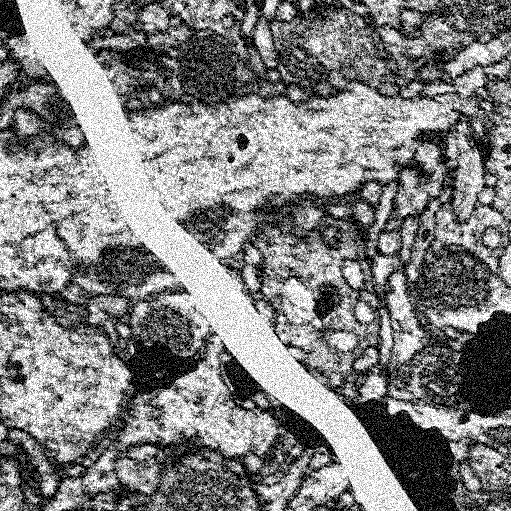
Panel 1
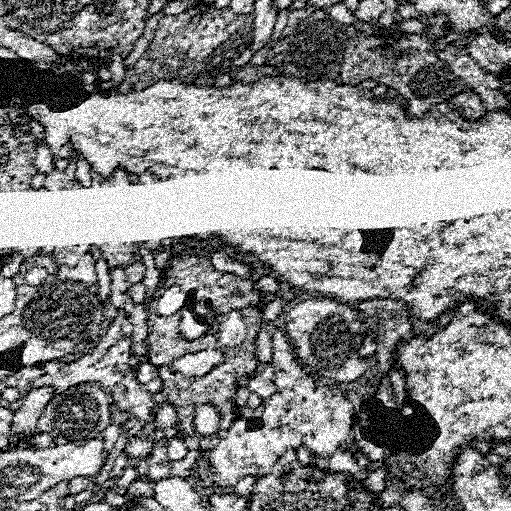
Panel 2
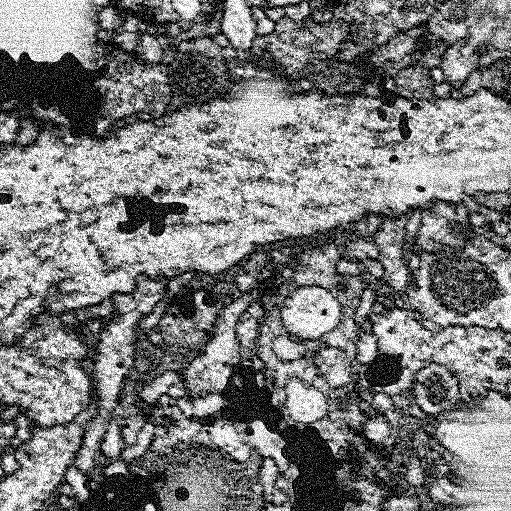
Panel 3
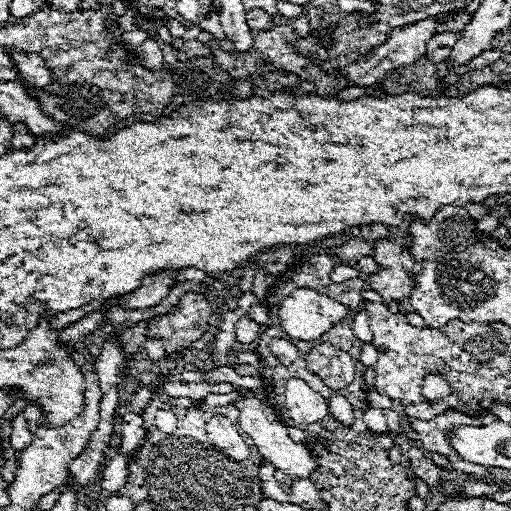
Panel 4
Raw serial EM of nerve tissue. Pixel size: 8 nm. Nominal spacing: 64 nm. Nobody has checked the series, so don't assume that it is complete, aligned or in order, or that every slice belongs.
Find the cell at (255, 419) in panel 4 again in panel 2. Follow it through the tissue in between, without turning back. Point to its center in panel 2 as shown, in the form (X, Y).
(300, 411)

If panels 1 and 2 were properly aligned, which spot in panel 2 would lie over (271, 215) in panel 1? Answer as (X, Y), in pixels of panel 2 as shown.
(250, 244)

